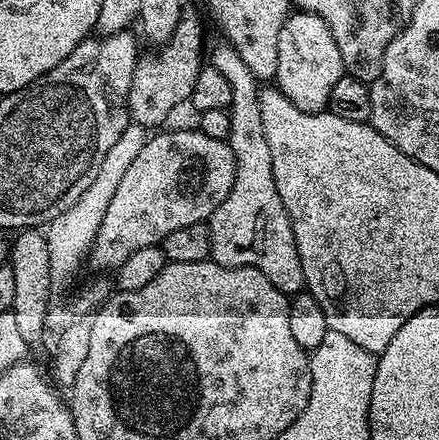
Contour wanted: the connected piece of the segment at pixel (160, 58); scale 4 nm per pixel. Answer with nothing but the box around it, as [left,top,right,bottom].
[127,16,205,128]

